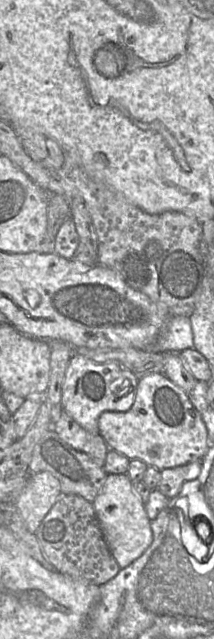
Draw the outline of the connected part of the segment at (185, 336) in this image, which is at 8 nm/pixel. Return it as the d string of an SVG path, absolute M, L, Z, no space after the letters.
M170 317L153 346L153 353L181 353L182 351L193 348L193 331L188 317Z

